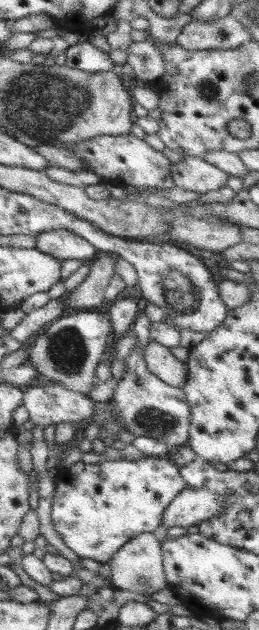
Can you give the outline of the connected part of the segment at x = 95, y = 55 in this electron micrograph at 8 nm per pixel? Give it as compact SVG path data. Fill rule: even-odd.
M75 44L66 51L65 66L87 72L114 71L116 64L108 52L99 51L91 44Z

